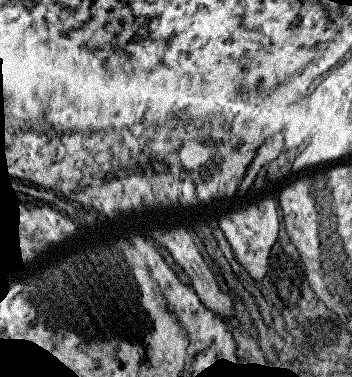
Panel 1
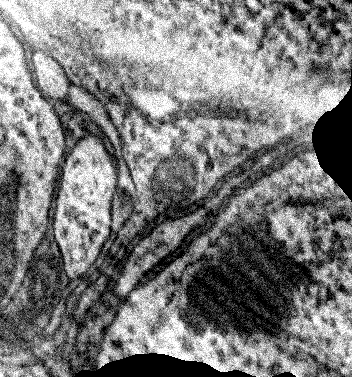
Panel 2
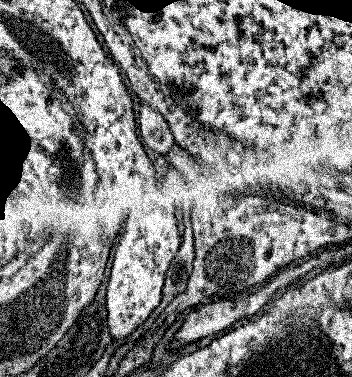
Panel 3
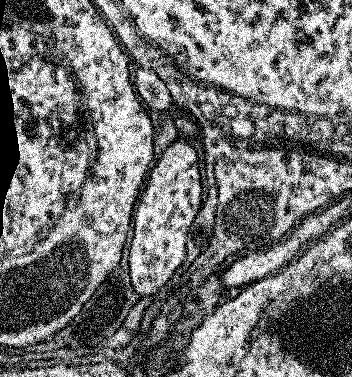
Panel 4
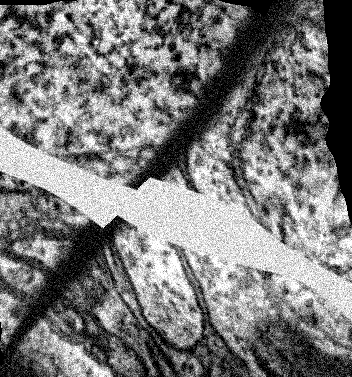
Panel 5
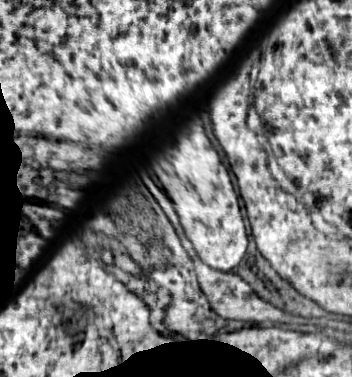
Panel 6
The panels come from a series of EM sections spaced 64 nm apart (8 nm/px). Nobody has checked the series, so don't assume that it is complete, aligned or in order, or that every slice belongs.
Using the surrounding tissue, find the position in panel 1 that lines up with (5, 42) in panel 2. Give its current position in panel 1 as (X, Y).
(325, 93)

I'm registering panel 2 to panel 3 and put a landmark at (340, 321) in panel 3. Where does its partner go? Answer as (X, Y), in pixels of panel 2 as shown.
(292, 223)

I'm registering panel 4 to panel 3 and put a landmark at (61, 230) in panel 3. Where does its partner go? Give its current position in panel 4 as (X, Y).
(81, 192)

